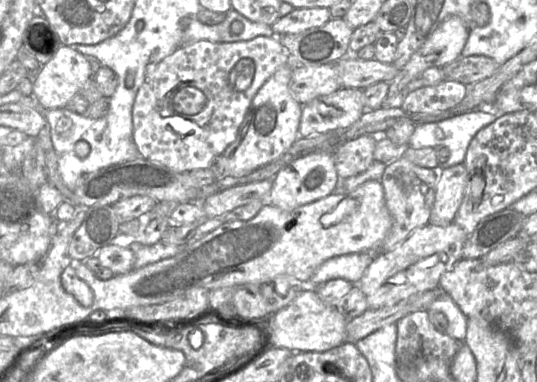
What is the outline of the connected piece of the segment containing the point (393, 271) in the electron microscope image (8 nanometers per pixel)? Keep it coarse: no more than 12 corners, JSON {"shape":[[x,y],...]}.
{"shape":[[428,223],[375,254],[369,309],[439,288],[468,234]]}

